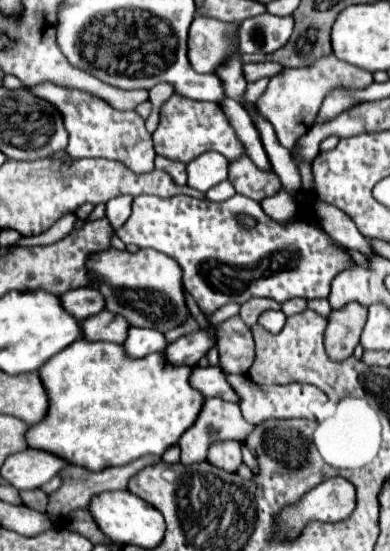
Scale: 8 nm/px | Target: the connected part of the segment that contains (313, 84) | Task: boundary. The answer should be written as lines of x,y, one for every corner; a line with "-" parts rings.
334,54
314,62
308,68
284,68
280,74
270,78
270,84
266,88
266,92
258,98
258,112
270,120
270,124
276,130
276,136
280,140
280,144
288,150
292,150
294,142
300,136
300,126
310,128
314,124
316,112
322,104
322,100
328,96
328,92
342,88
342,90
362,90
366,86
370,86
372,74
368,74
366,70
346,64
342,60
336,60

